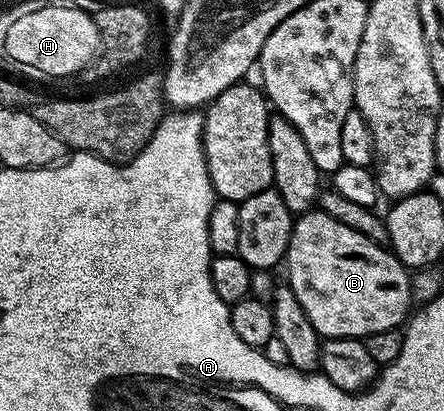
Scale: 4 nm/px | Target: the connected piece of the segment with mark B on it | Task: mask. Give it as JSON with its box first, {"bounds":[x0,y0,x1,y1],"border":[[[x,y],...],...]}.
{"bounds":[285,209,412,340],"border":[[[320,209],[305,211],[295,218],[285,267],[285,282],[292,293],[296,293],[296,301],[300,301],[304,313],[308,313],[308,321],[312,321],[319,335],[326,339],[365,340],[372,333],[401,328],[411,314],[412,275],[408,268],[383,244],[374,243],[364,233],[356,233],[356,229],[348,229],[348,225],[340,225],[340,221],[328,217],[328,213]]]}

